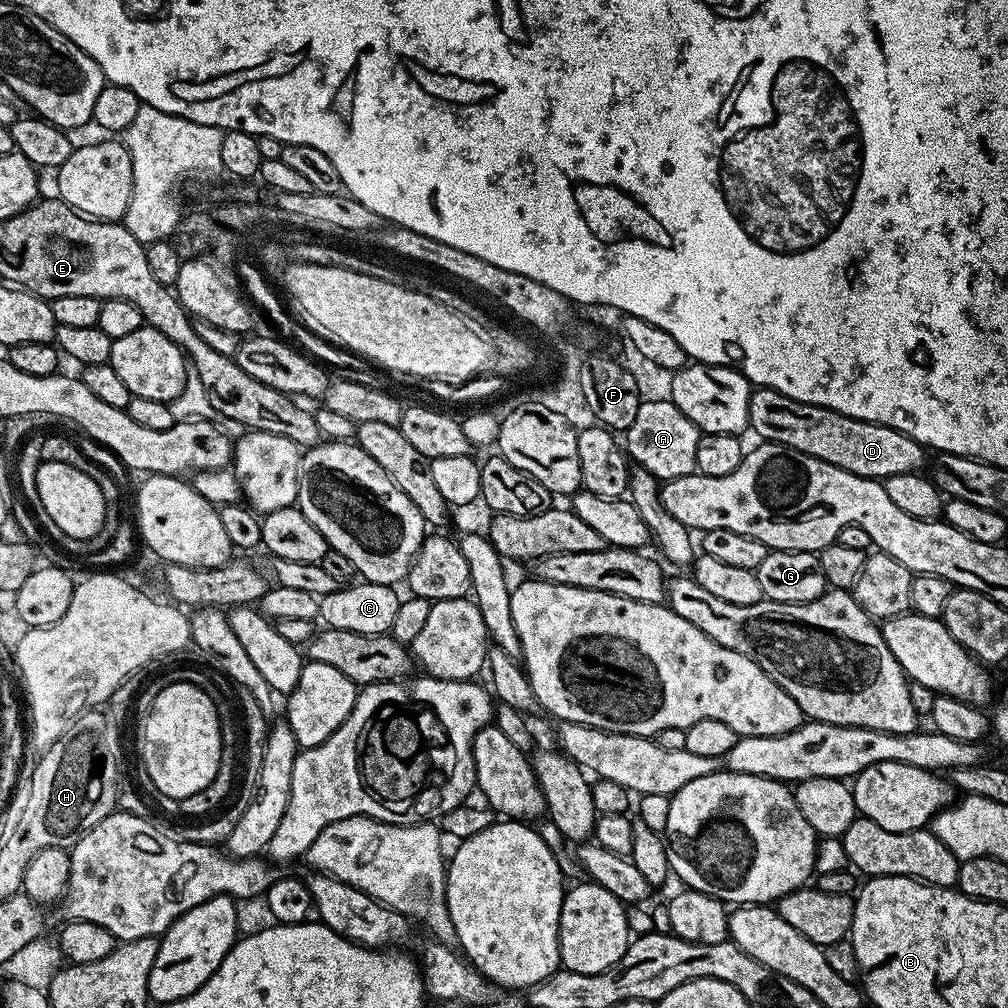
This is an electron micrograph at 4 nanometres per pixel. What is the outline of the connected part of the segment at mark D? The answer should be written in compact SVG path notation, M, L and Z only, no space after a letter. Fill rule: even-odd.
M757 387L753 391L748 428L756 431L761 441L810 454L822 462L830 462L830 466L865 476L868 480L883 482L894 474L920 472L926 464L925 445L890 426L850 418L810 402L798 402L772 388Z

